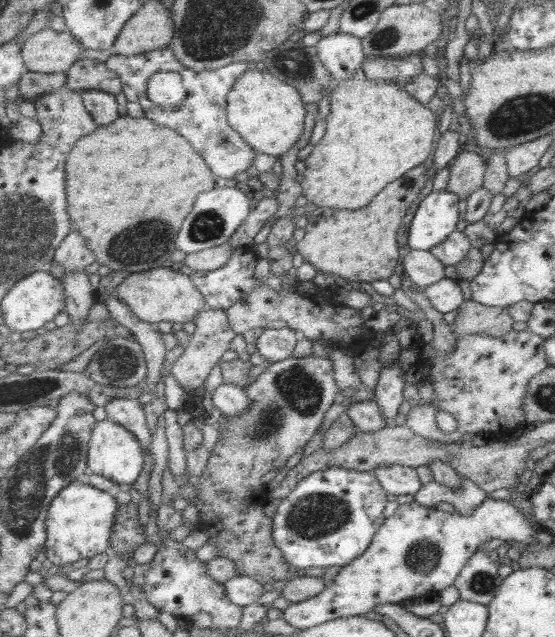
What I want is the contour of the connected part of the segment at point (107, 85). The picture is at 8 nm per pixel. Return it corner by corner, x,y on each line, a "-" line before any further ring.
80,59
68,73
67,86
78,91
98,90
114,95
123,91
120,74
110,70
106,63
97,59

